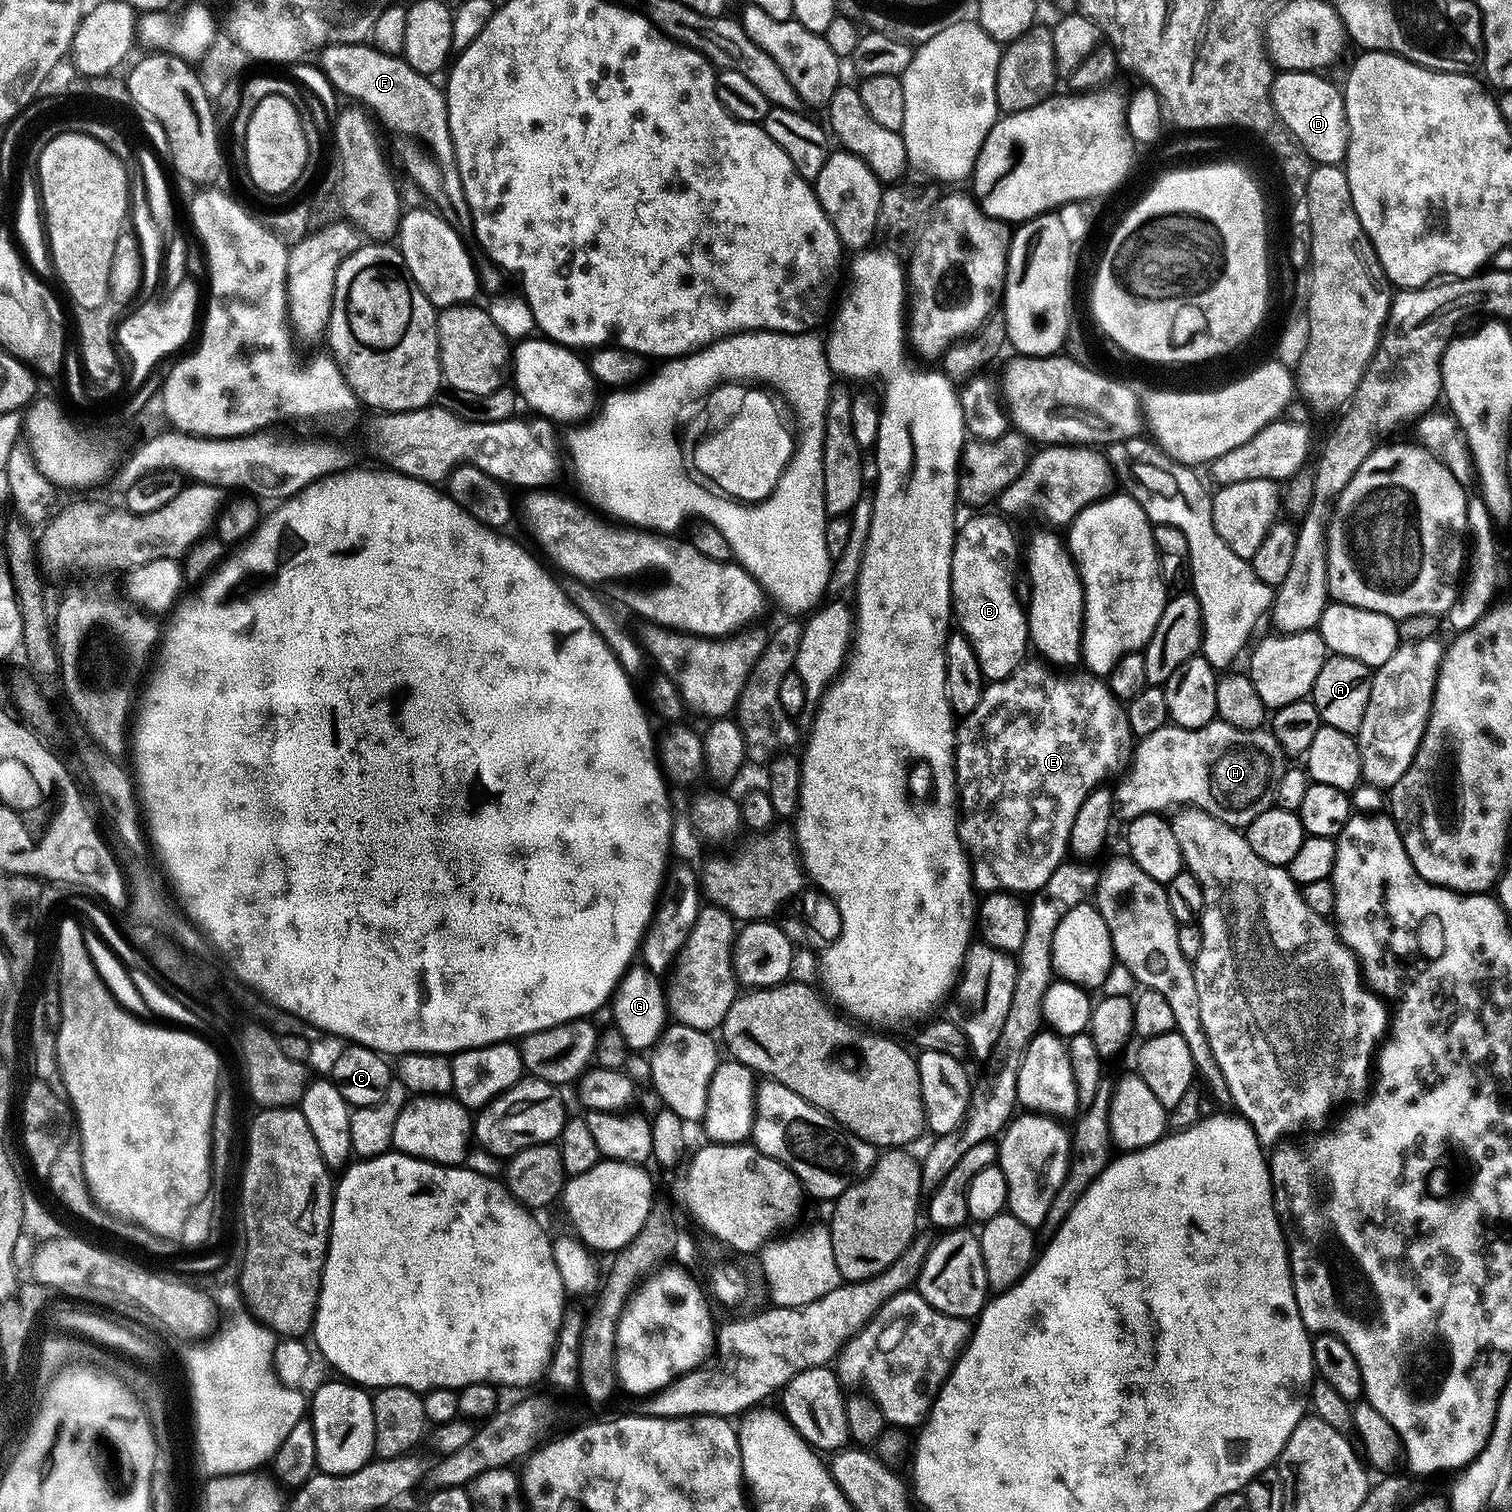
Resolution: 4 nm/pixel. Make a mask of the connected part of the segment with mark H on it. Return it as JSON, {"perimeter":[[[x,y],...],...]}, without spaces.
{"perimeter":[[[1219,718],[1204,728],[1159,728],[1154,730],[1154,734],[1143,737],[1135,747],[1132,768],[1135,768],[1138,774],[1126,780],[1121,779],[1121,784],[1114,788],[1115,815],[1119,819],[1121,816],[1121,821],[1127,822],[1138,818],[1144,812],[1163,813],[1164,808],[1170,807],[1171,804],[1193,804],[1194,807],[1209,812],[1209,817],[1223,820],[1225,824],[1246,826],[1252,821],[1253,809],[1265,803],[1263,800],[1267,792],[1269,795],[1270,781],[1273,779],[1272,755],[1277,755],[1277,752],[1276,740],[1272,737],[1271,731],[1238,730]]]}

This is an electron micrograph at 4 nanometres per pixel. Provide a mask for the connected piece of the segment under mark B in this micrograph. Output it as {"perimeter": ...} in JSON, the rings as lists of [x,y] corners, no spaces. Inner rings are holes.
{"perimeter":[[[972,516],[959,525],[952,551],[952,610],[988,682],[1006,679],[1025,663],[1024,651],[1030,648],[1026,608],[1016,597],[1017,575],[1016,536],[1006,521]]]}

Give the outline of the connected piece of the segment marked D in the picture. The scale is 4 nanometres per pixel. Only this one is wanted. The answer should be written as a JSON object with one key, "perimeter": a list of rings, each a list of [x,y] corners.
{"perimeter":[[[1319,71],[1311,72],[1285,72],[1272,77],[1272,110],[1277,121],[1284,123],[1284,128],[1289,132],[1291,139],[1295,141],[1307,153],[1309,161],[1316,164],[1340,164],[1348,154],[1348,119],[1344,113],[1344,97],[1341,89],[1336,88],[1328,81],[1320,77]]]}

